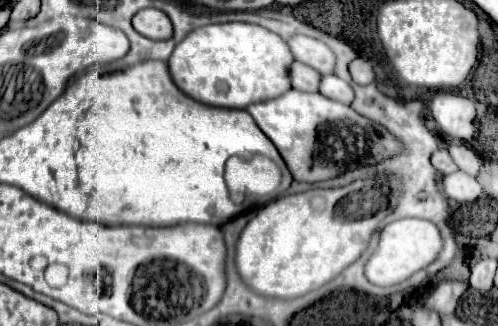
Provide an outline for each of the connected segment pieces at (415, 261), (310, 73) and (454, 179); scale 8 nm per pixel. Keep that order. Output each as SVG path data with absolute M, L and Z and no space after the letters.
M420 218L394 220L382 228L378 248L368 258L368 262L364 266L364 274L376 286L394 286L394 284L410 278L414 272L426 268L430 262L434 262L440 248L442 248L440 232L432 222L420 220Z
M294 62L290 66L290 80L292 80L292 88L296 88L296 90L318 92L320 74L302 62Z
M452 172L442 178L442 192L450 202L468 204L480 198L482 188L474 176L466 172Z

